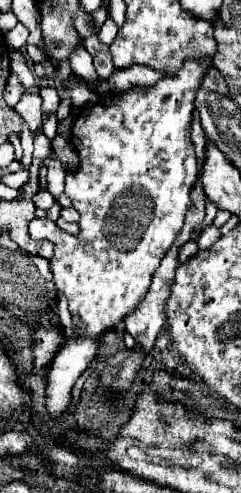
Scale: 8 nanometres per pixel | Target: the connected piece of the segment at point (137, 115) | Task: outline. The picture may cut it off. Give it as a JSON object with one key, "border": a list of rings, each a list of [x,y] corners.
{"border":[[[187,60],[185,66],[169,78],[161,78],[147,94],[137,94],[129,90],[121,94],[123,98],[111,106],[91,104],[81,108],[75,118],[71,144],[79,152],[79,168],[67,172],[65,178],[65,196],[71,198],[73,208],[81,214],[79,226],[81,232],[71,236],[63,232],[51,220],[33,220],[29,222],[29,234],[35,240],[51,240],[55,244],[55,254],[49,260],[53,282],[61,294],[69,300],[69,312],[77,330],[65,340],[63,348],[57,352],[47,384],[47,408],[53,418],[57,418],[71,402],[71,390],[79,374],[89,366],[99,348],[99,338],[133,312],[139,300],[145,296],[151,284],[151,276],[157,270],[161,258],[167,254],[169,246],[177,240],[181,226],[185,224],[185,214],[191,210],[191,192],[199,178],[199,164],[195,158],[193,142],[189,138],[189,126],[195,110],[195,94],[201,82],[207,60],[195,62]]]}

